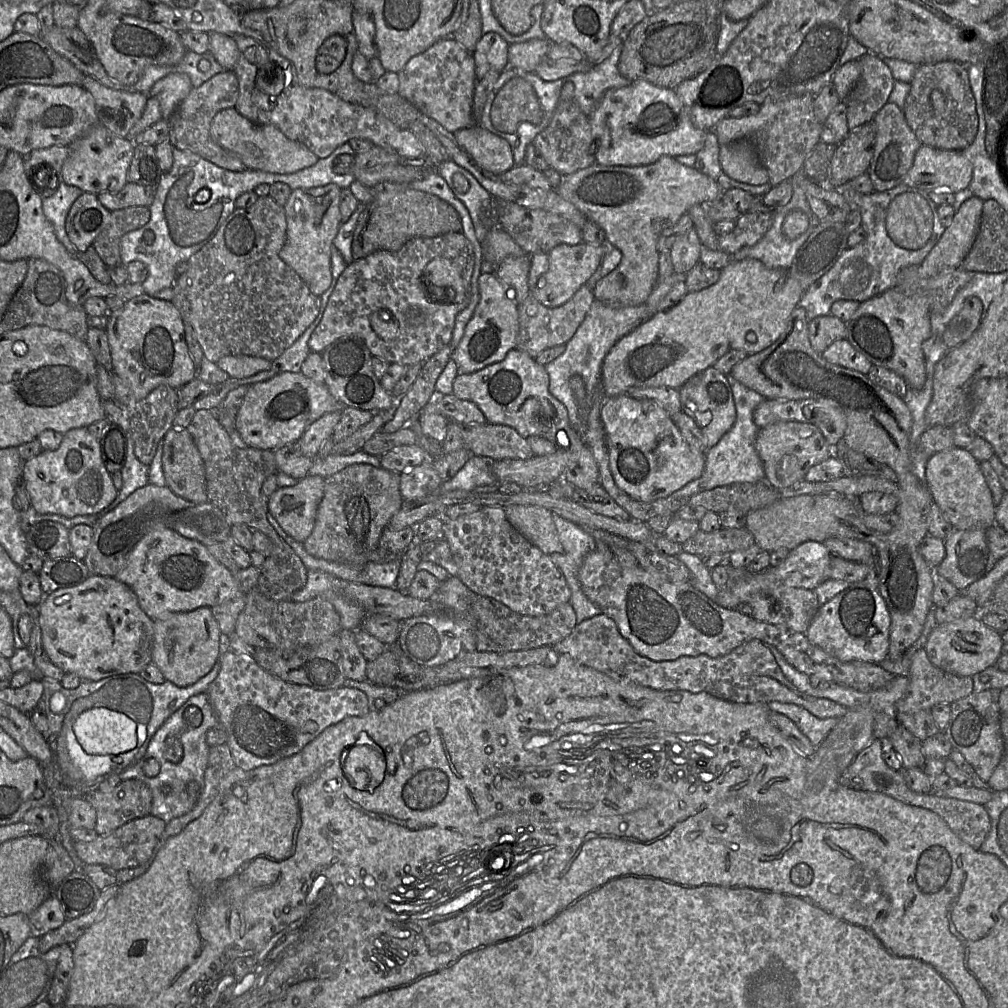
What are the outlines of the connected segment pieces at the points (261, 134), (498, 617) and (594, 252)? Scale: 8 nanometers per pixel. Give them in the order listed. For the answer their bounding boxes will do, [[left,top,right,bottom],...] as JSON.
[[210,107,319,174],[471,594,577,653],[530,242,606,308]]

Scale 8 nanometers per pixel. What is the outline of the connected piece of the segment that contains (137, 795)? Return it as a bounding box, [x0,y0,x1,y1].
[83,780,152,835]

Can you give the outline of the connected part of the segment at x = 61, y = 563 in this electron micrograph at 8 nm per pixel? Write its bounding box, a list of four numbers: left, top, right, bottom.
[38,555,90,595]

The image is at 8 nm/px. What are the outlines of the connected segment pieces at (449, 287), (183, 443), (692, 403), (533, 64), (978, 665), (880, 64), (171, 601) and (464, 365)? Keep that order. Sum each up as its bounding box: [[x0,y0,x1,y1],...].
[[422,257,465,302],[162,428,207,502],[678,366,736,450],[508,38,550,72],[925,616,1002,677],[844,53,895,130],[115,528,245,620],[451,273,519,374]]

